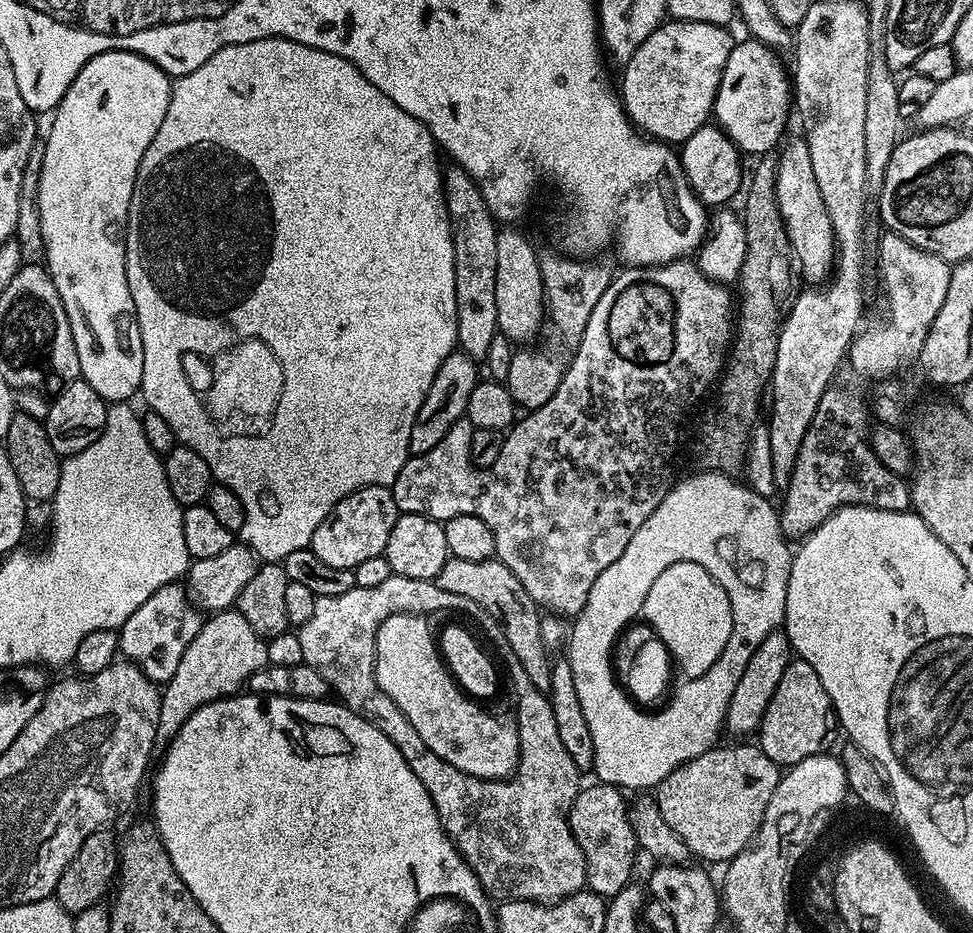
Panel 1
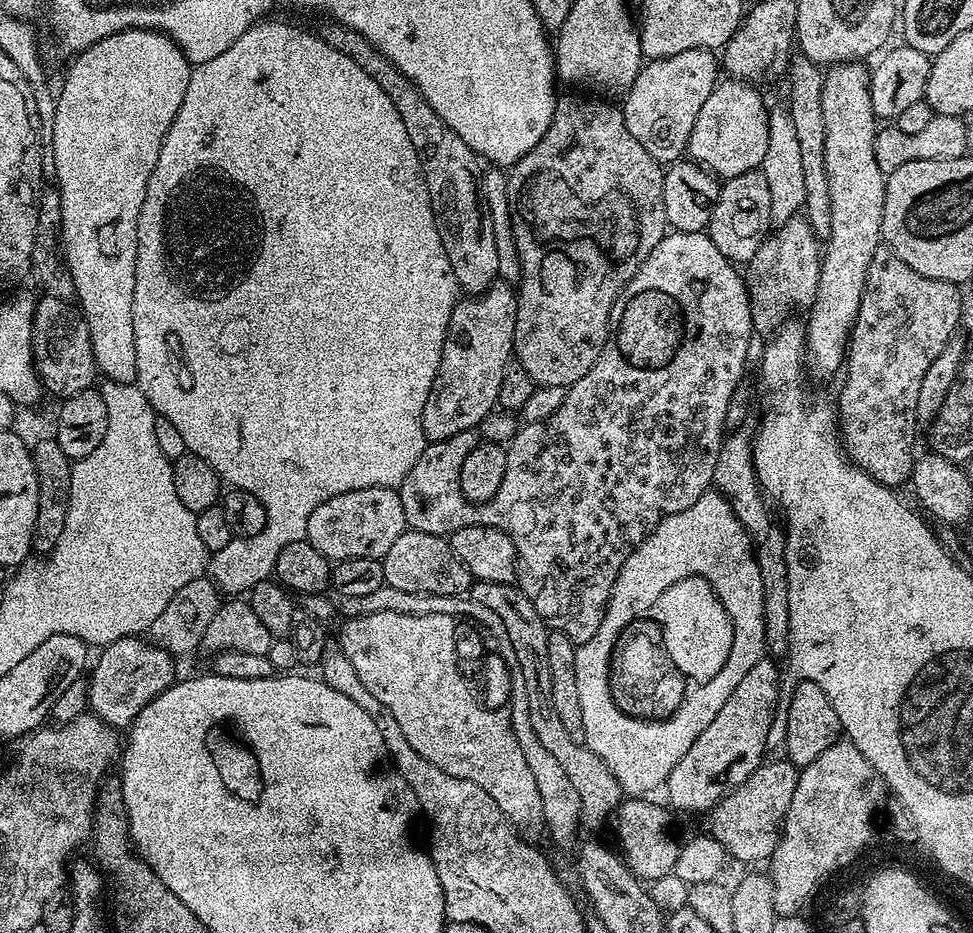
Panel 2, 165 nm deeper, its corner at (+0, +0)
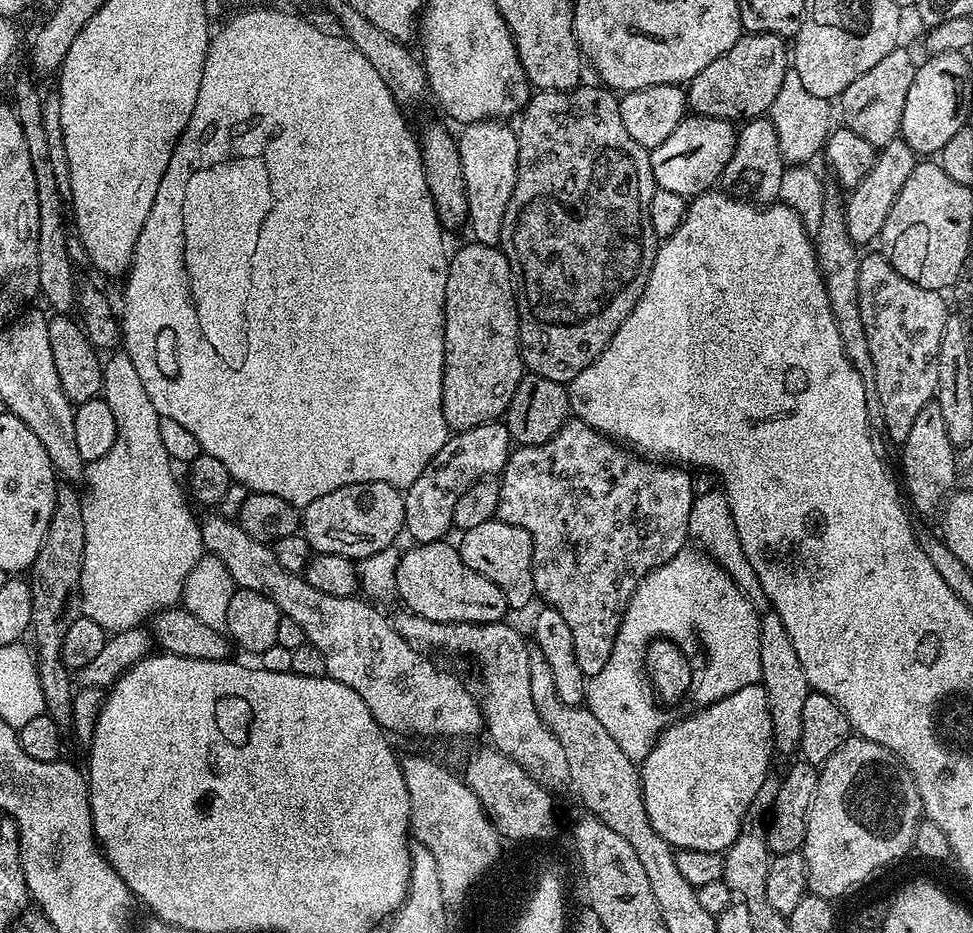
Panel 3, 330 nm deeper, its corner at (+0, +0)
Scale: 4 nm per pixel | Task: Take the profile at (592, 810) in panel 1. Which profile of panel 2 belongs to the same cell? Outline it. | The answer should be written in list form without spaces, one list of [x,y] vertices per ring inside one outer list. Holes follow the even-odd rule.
[[[628,798],[614,813],[616,840],[621,844],[619,847],[622,849],[623,860],[628,864],[628,869],[644,882],[675,873],[680,854],[681,841],[672,837],[673,813],[661,804],[655,804],[652,798]]]

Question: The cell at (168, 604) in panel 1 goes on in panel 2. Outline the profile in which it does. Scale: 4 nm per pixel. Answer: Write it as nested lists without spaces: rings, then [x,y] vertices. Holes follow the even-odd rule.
[[[127,636],[113,644],[103,645],[100,661],[93,663],[88,682],[88,707],[91,715],[117,730],[132,727],[139,714],[158,694],[177,679],[174,657],[165,648],[140,636]]]

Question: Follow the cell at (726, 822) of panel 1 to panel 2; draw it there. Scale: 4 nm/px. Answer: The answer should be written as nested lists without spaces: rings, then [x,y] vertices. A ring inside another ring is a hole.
[[[768,760],[750,774],[742,786],[738,786],[725,800],[719,800],[707,813],[707,831],[732,856],[744,866],[752,866],[755,860],[767,861],[780,841],[780,829],[786,810],[790,810],[790,798],[794,798],[794,786],[798,786],[799,771],[791,760]]]

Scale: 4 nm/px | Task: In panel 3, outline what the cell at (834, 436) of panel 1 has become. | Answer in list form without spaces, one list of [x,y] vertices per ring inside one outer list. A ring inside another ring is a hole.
[[[879,251],[861,255],[858,266],[858,302],[862,310],[862,326],[866,326],[866,338],[870,342],[870,358],[874,358],[876,389],[884,415],[883,427],[896,446],[904,443],[914,418],[918,418],[922,406],[926,406],[937,395],[940,386],[938,370],[938,346],[942,346],[942,330],[950,315],[950,304],[943,295],[934,290],[925,290],[914,282],[902,278],[894,266]]]

